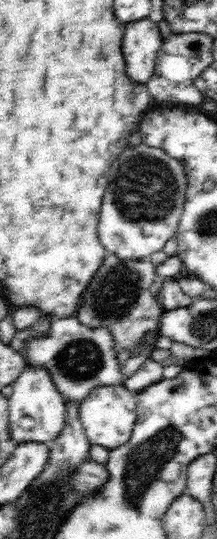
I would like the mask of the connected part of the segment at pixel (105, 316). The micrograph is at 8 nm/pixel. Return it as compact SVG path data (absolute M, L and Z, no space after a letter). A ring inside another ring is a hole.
M107 253L102 266L83 292L76 318L91 329L108 327L118 347L133 350L147 333L155 332L157 335L159 319L165 311L149 290L157 276L156 267L149 259L121 259Z

